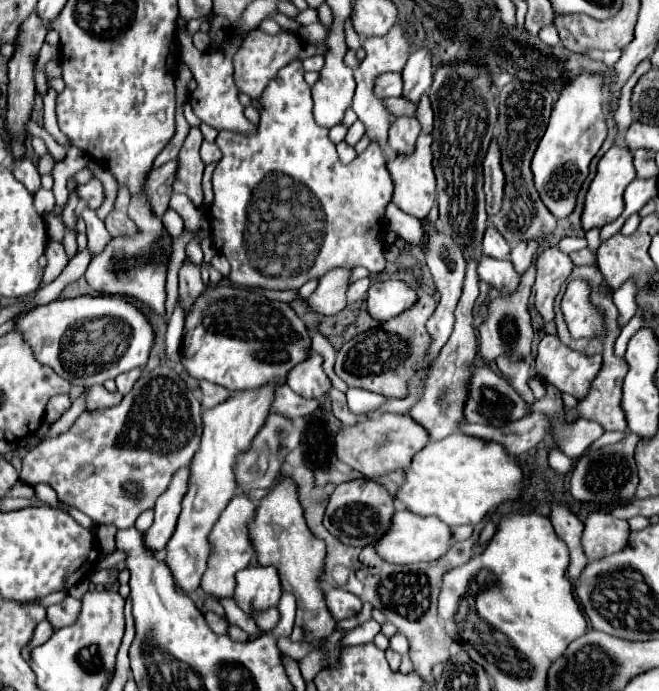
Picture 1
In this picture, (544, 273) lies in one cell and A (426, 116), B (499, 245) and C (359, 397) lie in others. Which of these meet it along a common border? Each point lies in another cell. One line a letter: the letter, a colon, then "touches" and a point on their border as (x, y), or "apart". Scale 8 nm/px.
A: apart
B: apart
C: apart

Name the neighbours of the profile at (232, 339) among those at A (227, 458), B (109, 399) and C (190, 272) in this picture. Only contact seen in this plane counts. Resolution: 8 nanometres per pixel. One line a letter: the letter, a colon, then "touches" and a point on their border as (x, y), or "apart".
A: touches (253, 388)
B: apart
C: touches (196, 300)

